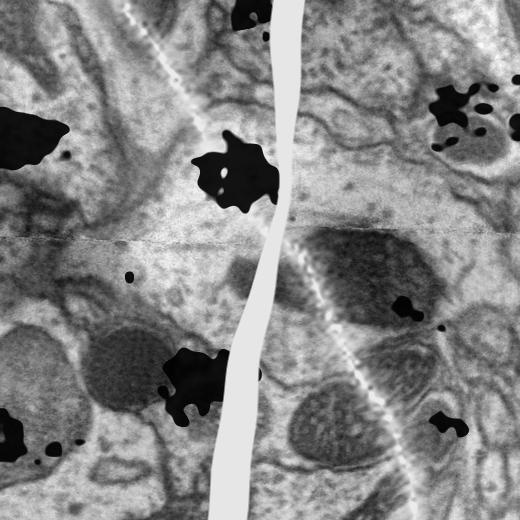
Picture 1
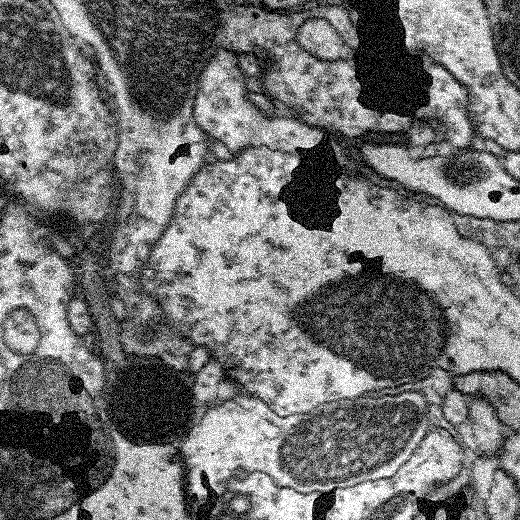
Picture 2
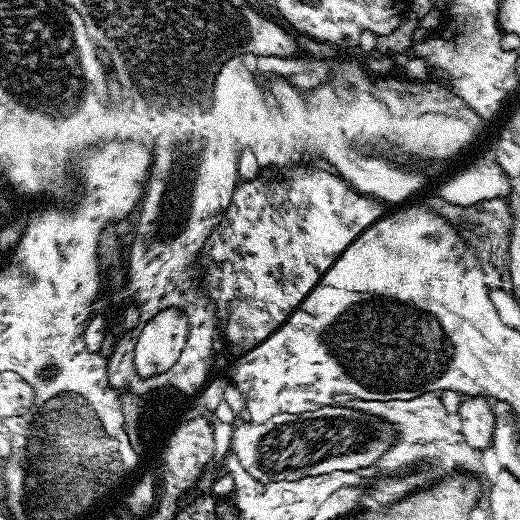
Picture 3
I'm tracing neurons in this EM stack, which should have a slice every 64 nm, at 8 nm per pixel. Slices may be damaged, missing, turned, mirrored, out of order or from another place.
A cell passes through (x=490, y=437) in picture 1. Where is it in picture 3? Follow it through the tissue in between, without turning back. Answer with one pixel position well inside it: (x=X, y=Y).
(x=477, y=415)

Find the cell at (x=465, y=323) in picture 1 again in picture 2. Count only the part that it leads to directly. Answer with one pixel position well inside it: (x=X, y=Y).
(x=513, y=404)

